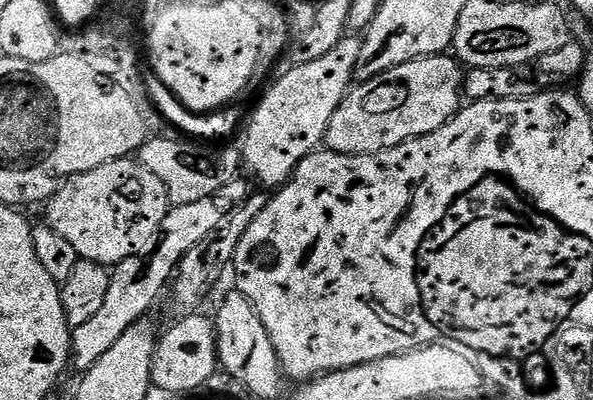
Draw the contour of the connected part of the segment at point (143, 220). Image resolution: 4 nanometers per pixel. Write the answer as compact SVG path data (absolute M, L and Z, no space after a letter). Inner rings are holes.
M126 158L68 177L47 202L47 224L59 238L67 238L75 246L75 254L81 260L116 266L123 258L131 258L131 254L147 246L170 207L167 186L136 159Z

